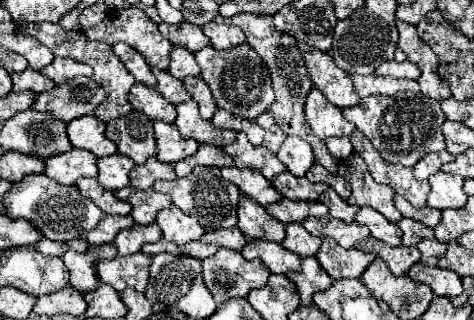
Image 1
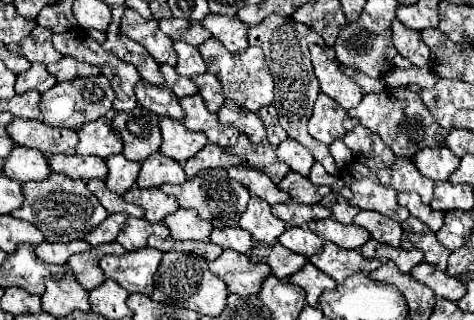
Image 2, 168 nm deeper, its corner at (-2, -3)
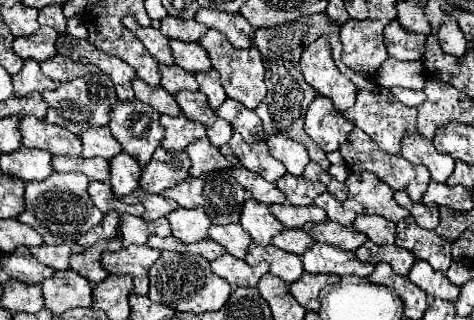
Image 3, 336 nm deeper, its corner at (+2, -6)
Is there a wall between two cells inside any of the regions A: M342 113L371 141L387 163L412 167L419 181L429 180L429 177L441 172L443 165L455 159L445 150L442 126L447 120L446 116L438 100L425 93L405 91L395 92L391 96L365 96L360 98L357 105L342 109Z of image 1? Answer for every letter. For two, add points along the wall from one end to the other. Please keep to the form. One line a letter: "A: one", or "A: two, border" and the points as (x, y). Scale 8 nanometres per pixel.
A: two, border (444, 150), (428, 152), (412, 167)

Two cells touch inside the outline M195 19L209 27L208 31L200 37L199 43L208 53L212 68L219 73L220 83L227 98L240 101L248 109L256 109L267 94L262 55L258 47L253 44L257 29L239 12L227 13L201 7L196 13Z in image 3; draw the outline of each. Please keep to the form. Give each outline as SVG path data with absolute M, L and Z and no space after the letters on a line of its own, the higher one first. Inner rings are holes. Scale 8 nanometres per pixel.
M201 7L195 15L196 21L210 29L217 29L228 38L236 49L248 49L255 40L255 31L250 22L239 12L213 10Z
M210 29L199 39L200 45L204 47L208 58L217 73L220 83L227 95L227 98L240 101L248 109L256 109L266 98L267 87L265 84L265 67L262 64L262 55L254 44L248 49L236 49L228 38L217 29Z

